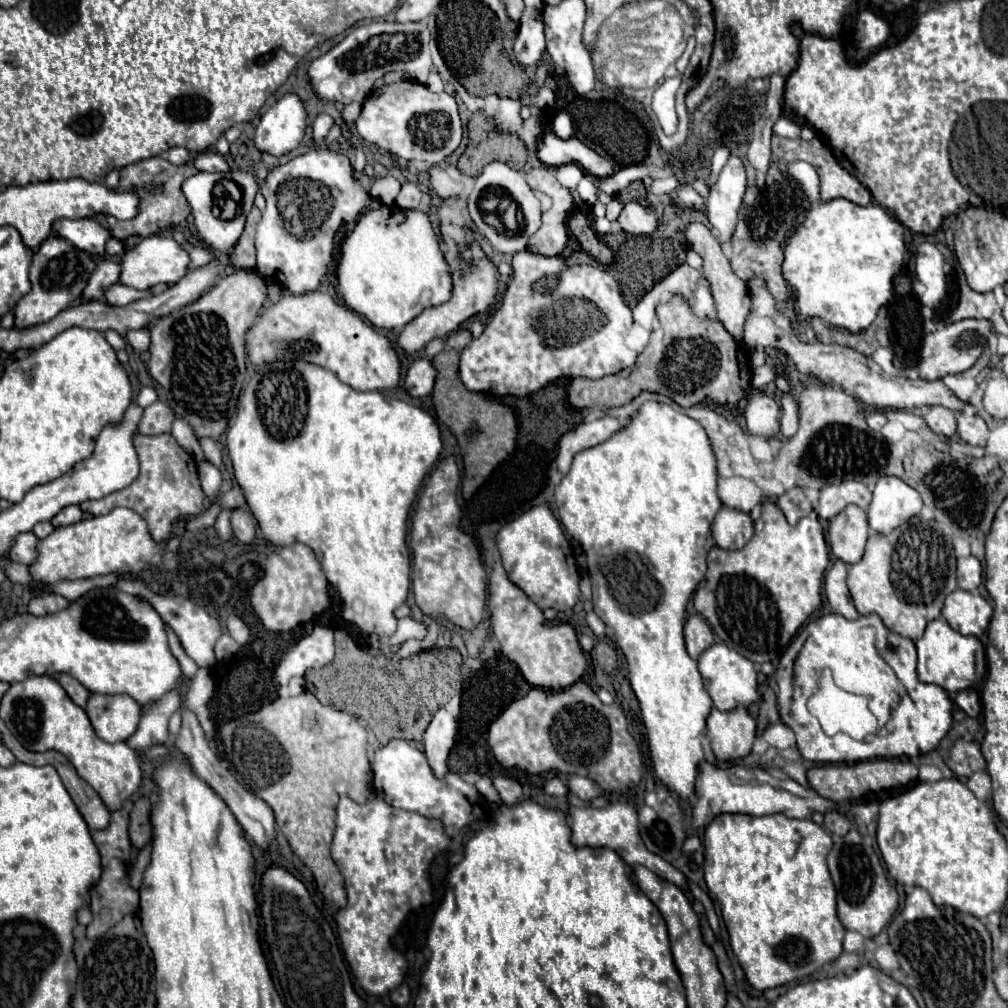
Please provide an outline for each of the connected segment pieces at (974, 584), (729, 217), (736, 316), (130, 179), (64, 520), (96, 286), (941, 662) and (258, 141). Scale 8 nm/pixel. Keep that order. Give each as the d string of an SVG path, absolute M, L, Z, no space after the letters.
M974 556L958 560L958 588L962 590L976 590L982 584L982 566L980 560Z
M730 156L724 170L720 172L718 182L710 188L708 196L708 220L716 230L720 242L728 242L736 222L738 208L746 190L746 168L738 156Z
M692 222L686 230L686 240L688 240L690 248L694 252L698 252L704 260L704 276L712 284L712 296L714 296L714 304L716 304L716 310L718 310L718 320L740 342L740 330L744 328L744 322L746 322L746 316L748 316L748 310L750 310L748 286L732 272L730 262L720 248L720 242L714 238L714 234L708 230L708 226L704 226L700 222Z
M146 158L140 162L134 162L126 168L122 168L122 178L120 178L120 190L136 190L142 198L142 206L140 206L140 214L132 220L116 220L116 218L108 218L112 236L116 236L118 240L126 240L130 236L152 236L158 234L162 228L172 228L178 224L184 224L188 214L190 214L190 206L188 200L182 194L182 182L196 174L198 170L192 164L184 164L184 166L174 166L164 158Z
M66 506L50 522L52 522L52 526L68 526L68 524L76 524L80 520L82 520L80 506Z
M114 260L100 262L96 268L96 274L92 274L92 278L88 280L88 286L84 288L84 294L82 294L84 300L100 300L104 296L104 290L118 282L120 270L122 270L120 262L114 262Z
M944 618L928 622L926 632L916 640L918 648L918 676L922 682L938 684L946 692L960 692L976 686L986 676L986 652L976 636L964 636L948 626Z
M286 94L262 116L260 124L256 126L254 144L260 152L284 156L300 144L304 128L306 110L302 100L296 94Z

